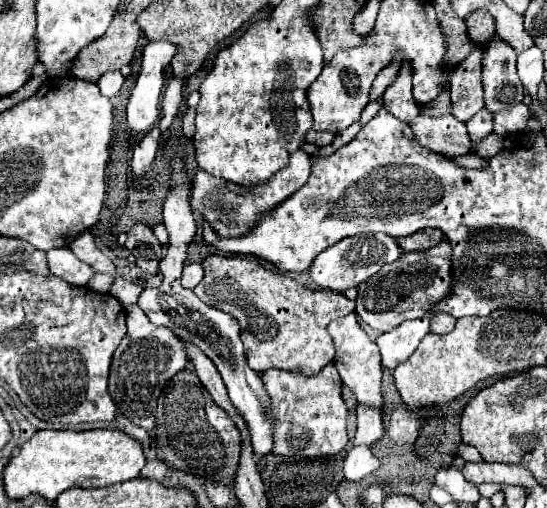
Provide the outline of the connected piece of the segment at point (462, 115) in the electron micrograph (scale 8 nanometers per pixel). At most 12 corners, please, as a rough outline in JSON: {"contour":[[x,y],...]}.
{"contour":[[482,51],[450,73],[452,115],[464,123],[482,109]]}

